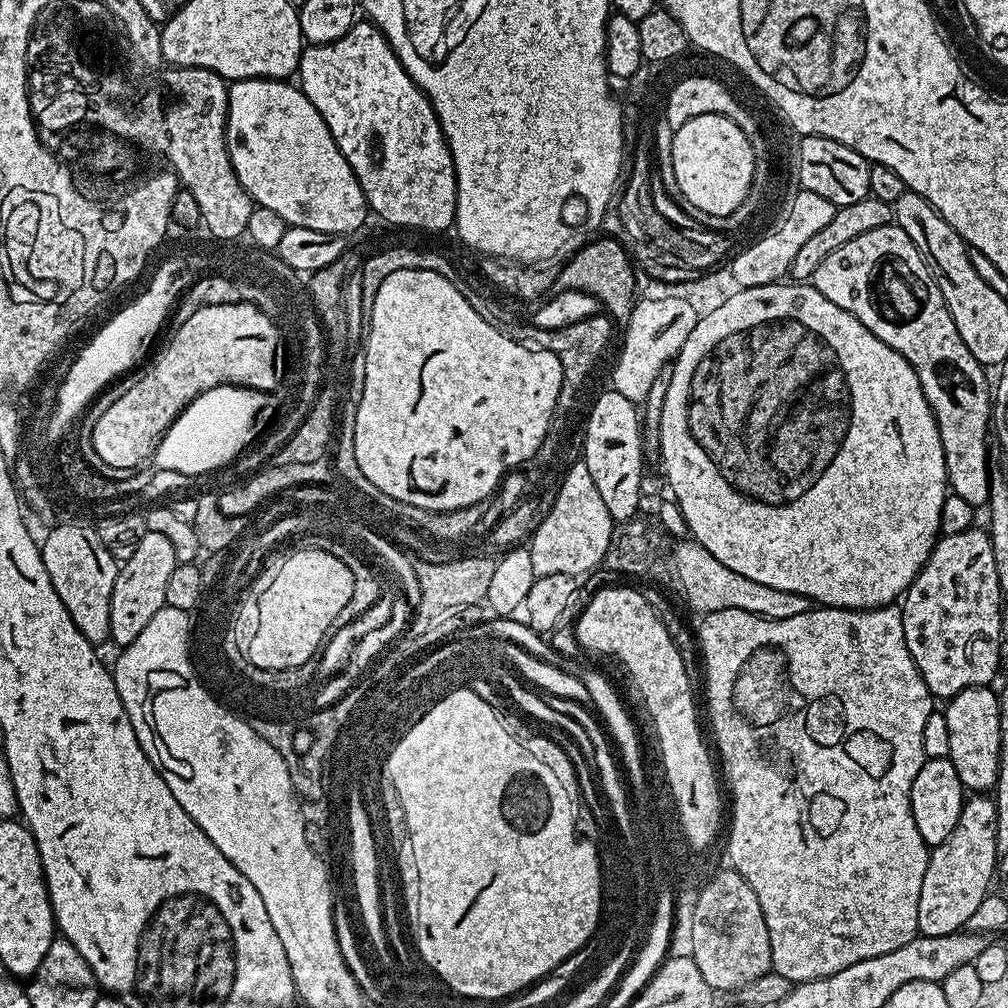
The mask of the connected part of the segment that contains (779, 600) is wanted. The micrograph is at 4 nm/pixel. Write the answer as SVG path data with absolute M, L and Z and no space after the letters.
M685 538L680 545L675 545L672 552L674 576L680 580L680 588L688 599L688 604L699 614L717 612L718 610L746 610L755 616L766 616L769 620L794 618L798 614L811 612L813 601L802 594L790 594L790 590L774 590L774 586L762 586L762 582L754 582L754 578L745 578L742 574L734 574L730 566L722 566L710 550L706 550L691 538Z

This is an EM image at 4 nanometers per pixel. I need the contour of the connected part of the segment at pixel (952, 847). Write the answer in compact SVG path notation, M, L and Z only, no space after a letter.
M972 794L964 801L958 826L950 830L946 842L935 845L929 851L926 874L922 878L922 894L918 894L918 932L921 936L949 936L961 931L973 917L982 900L992 887L992 876L997 875L996 850L996 801L984 794Z

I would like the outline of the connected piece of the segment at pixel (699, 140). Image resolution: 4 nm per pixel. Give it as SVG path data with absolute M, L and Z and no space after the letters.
M698 114L698 118L690 118L690 122L686 122L682 127L672 132L672 157L674 158L674 175L678 178L679 189L682 190L685 198L695 210L704 210L710 215L730 215L732 211L737 210L742 205L743 200L747 196L752 184L752 176L755 173L755 156L754 150L751 149L750 142L744 141L744 137L737 132L736 128L729 124L728 121L722 119L718 114Z

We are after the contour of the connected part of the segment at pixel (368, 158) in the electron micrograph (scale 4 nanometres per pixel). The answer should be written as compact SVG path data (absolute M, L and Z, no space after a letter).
M356 22L352 29L343 34L342 38L338 38L337 41L326 45L305 47L300 54L298 87L306 94L306 98L310 98L314 110L318 110L318 114L322 114L322 122L326 122L338 150L342 150L346 162L350 162L350 170L354 170L354 174L364 191L364 197L368 200L369 209L375 215L377 212L382 219L389 220L392 224L401 224L404 228L429 228L432 232L440 232L443 228L451 229L456 219L456 175L454 174L452 155L448 149L448 144L444 141L444 131L440 128L436 112L428 101L428 95L413 82L410 74L406 74L402 62L394 54L394 50L386 37L378 31L375 24L363 23Z

